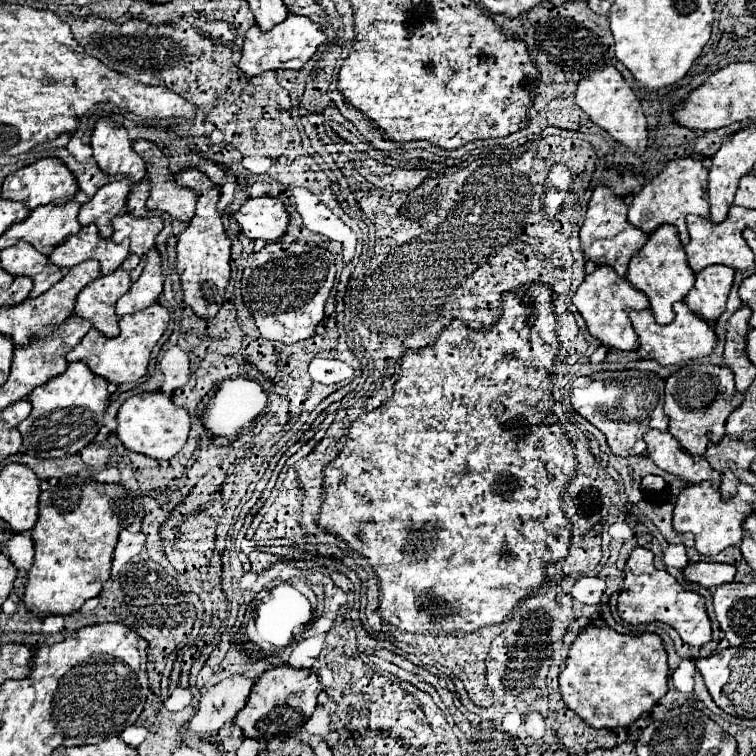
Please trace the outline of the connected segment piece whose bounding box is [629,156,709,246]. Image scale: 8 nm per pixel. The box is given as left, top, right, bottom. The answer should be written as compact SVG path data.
M685 156L671 160L663 172L653 178L647 186L643 186L629 204L629 222L633 226L643 228L645 234L651 234L661 224L673 224L679 230L681 244L689 242L689 232L685 224L685 216L699 214L709 218L709 200L707 200L708 170L703 166L699 156Z

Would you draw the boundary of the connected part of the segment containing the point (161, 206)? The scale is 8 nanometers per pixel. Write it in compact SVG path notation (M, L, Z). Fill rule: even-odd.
M137 138L133 148L147 164L147 178L151 182L151 196L147 200L149 210L161 210L181 222L189 222L195 214L197 196L191 188L179 186L167 168L167 158L157 144Z

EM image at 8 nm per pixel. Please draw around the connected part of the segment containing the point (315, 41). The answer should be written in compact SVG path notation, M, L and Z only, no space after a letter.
M289 14L281 24L273 26L271 30L263 32L257 24L251 26L245 34L243 50L241 50L241 60L239 68L245 72L247 78L259 76L265 70L279 70L279 68L293 68L299 70L303 64L315 54L317 46L325 40L325 34L319 30L319 24L309 20L307 16L297 16Z

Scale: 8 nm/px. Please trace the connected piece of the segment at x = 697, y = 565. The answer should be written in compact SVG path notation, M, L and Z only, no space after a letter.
M689 562L683 568L683 576L703 588L715 588L735 578L735 566L731 564L711 564L711 562Z

